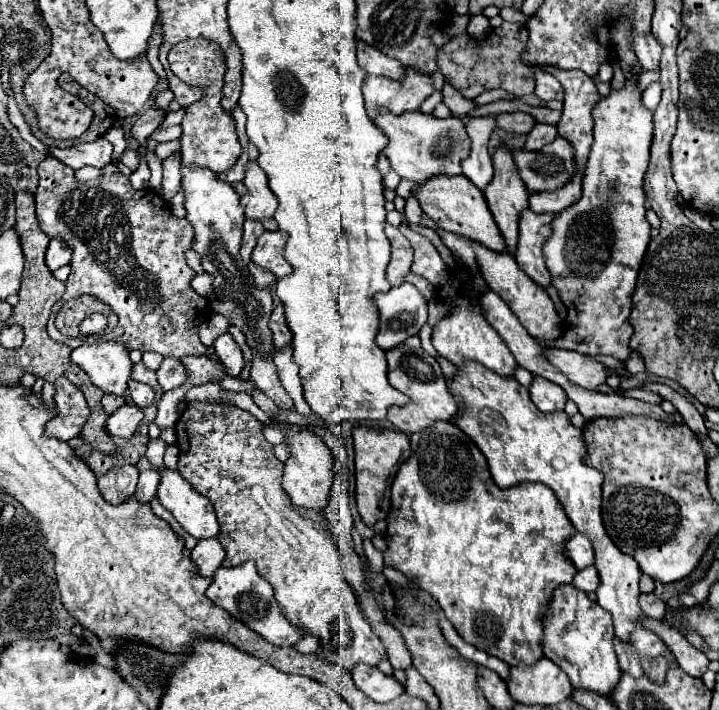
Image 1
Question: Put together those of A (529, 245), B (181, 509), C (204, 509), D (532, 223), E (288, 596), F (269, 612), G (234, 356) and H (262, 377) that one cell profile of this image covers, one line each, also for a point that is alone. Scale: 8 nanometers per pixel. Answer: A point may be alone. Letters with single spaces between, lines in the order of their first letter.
A D
B C
E
F
G
H

